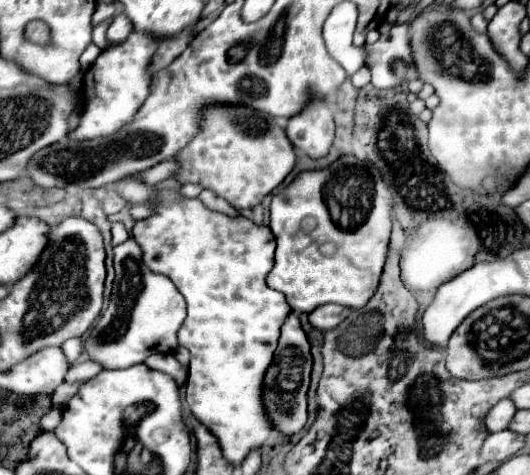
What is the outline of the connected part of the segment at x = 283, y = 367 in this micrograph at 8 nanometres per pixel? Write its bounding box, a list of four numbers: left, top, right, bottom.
[263,313,313,435]

